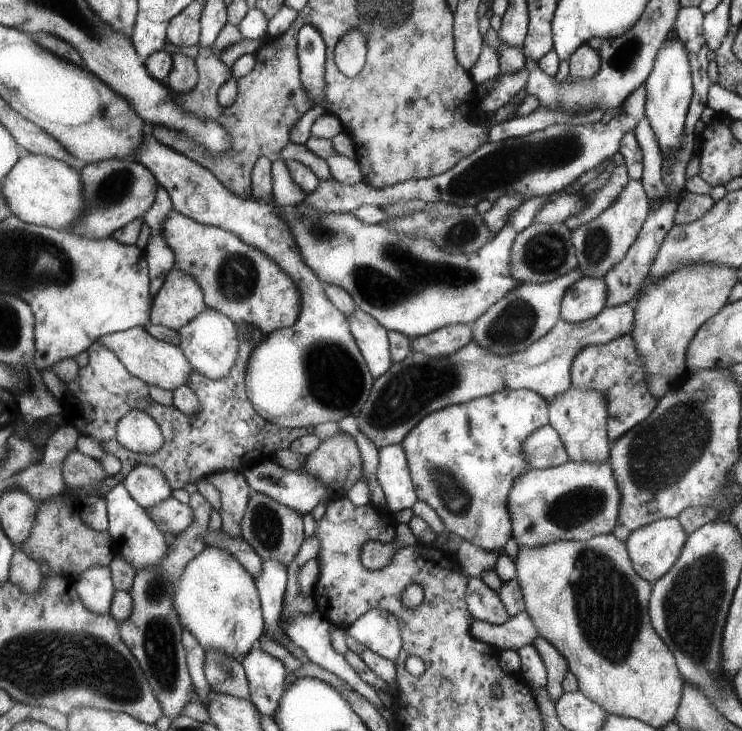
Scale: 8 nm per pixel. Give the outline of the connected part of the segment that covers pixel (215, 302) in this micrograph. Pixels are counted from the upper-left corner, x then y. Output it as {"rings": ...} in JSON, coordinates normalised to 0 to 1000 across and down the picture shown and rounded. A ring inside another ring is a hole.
{"rings":[[[235,285],[217,304],[217,312],[233,342],[235,364],[270,387],[279,420],[303,430],[321,445],[349,447],[356,460],[400,439],[407,410],[404,393],[357,345],[329,331],[313,316],[264,304]]]}

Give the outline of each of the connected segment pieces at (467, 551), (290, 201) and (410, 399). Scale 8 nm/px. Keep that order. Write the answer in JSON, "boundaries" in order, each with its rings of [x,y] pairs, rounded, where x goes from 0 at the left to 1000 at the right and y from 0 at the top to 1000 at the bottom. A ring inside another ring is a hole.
{"boundaries":[[[[623,740],[613,756],[617,763],[617,776],[631,789],[648,792],[648,788],[660,778],[666,778],[671,759],[640,748],[631,740]]],[[[375,216],[365,224],[365,239],[368,244],[368,274],[375,283],[400,280],[411,274],[415,264],[411,264],[394,246],[383,218]]],[[[853,413],[841,415],[827,421],[814,420],[803,432],[780,442],[767,442],[753,438],[745,450],[740,451],[728,465],[718,468],[712,477],[687,483],[686,486],[667,486],[658,482],[644,469],[633,465],[625,477],[605,484],[605,488],[585,490],[571,483],[555,483],[539,495],[528,495],[527,503],[503,521],[497,547],[492,550],[485,566],[480,570],[482,585],[511,616],[523,609],[540,606],[546,596],[570,570],[604,554],[627,551],[640,544],[674,536],[679,532],[712,532],[730,540],[737,550],[760,539],[771,528],[771,501],[778,484],[795,472],[815,472],[829,462],[849,458],[857,445],[857,417]]]]}

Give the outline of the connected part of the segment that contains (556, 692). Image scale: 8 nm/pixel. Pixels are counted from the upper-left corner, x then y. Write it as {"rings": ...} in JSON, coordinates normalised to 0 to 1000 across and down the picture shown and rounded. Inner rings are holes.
{"rings":[[[728,870],[722,871],[717,881],[735,908],[737,917],[736,941],[741,955],[749,960],[761,948],[757,932],[767,917],[764,903],[744,880],[737,881],[736,876]]]}

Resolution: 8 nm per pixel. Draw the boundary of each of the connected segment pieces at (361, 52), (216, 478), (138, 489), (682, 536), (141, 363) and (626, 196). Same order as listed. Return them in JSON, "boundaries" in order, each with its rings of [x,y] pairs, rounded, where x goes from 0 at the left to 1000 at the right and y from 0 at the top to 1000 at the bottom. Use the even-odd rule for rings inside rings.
{"boundaries":[[[[484,38],[466,45],[450,67],[451,85],[468,105],[478,105],[495,81],[495,55]]],[[[299,644],[278,654],[294,669],[298,679],[295,702],[299,709],[299,726],[309,735],[326,735],[325,714],[340,677],[327,644]]],[[[190,635],[178,639],[167,661],[179,683],[197,698],[232,679],[224,650],[206,637]]],[[[900,707],[864,720],[842,739],[842,746],[858,784],[871,795],[883,798],[911,772],[927,736],[929,732],[925,731],[914,710]]],[[[193,446],[178,447],[171,453],[151,456],[133,464],[147,473],[174,501],[178,510],[202,528],[214,528],[221,534],[235,534],[252,527],[257,508],[256,494],[241,472],[233,472],[206,461]]],[[[849,245],[833,274],[814,291],[770,316],[778,345],[780,368],[787,379],[814,380],[848,345],[863,323],[865,308],[873,301],[877,274],[864,246]]]]}

